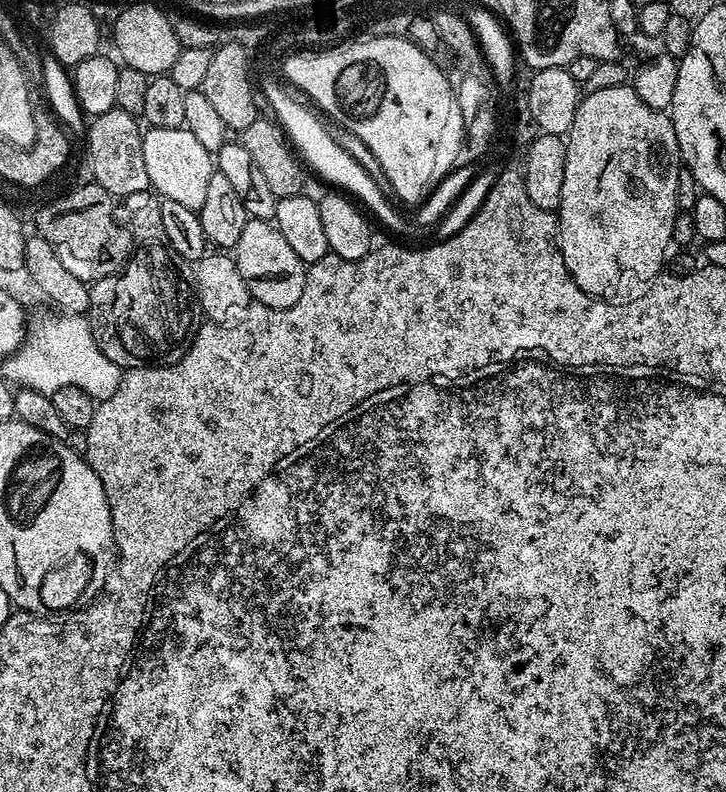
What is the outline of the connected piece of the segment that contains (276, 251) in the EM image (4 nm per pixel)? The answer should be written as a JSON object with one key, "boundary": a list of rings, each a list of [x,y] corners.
{"boundary":[[[248,219],[236,243],[234,259],[238,274],[242,274],[242,282],[246,282],[246,290],[255,303],[271,308],[289,308],[302,298],[308,269],[302,258],[298,258],[298,254],[294,254],[294,249],[286,243],[286,238],[282,238],[275,223]]]}

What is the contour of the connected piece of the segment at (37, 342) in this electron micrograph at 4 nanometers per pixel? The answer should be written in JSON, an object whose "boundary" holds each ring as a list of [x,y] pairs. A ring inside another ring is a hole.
{"boundary":[[[55,315],[40,316],[33,324],[31,321],[27,325],[19,348],[3,361],[3,379],[12,386],[49,394],[66,386],[74,386],[78,390],[86,390],[86,394],[97,402],[110,398],[110,394],[114,394],[120,385],[121,368],[110,362],[102,350],[98,350],[98,342],[94,342],[94,334],[83,315]]]}

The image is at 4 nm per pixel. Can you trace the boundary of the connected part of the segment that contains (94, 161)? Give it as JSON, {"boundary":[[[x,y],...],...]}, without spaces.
{"boundary":[[[121,108],[106,110],[106,114],[91,117],[88,128],[88,168],[92,171],[91,179],[105,188],[114,198],[120,196],[136,196],[149,191],[148,175],[146,174],[146,161],[142,158],[142,124],[139,119]]]}

